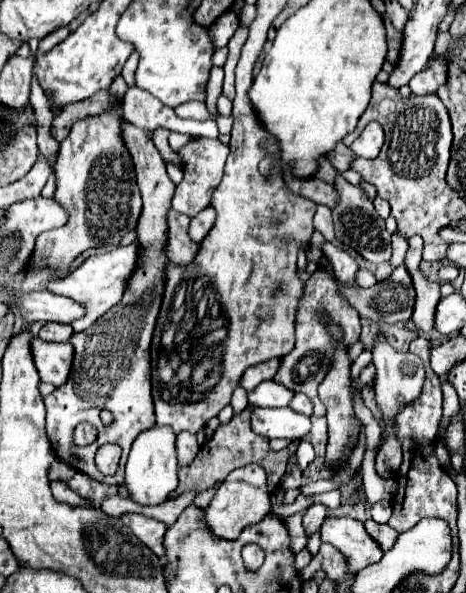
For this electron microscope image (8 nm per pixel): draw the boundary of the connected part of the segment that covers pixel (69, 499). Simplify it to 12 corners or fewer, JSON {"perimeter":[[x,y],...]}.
{"perimeter":[[52,481],[56,501],[68,505],[86,505],[64,481]]}

